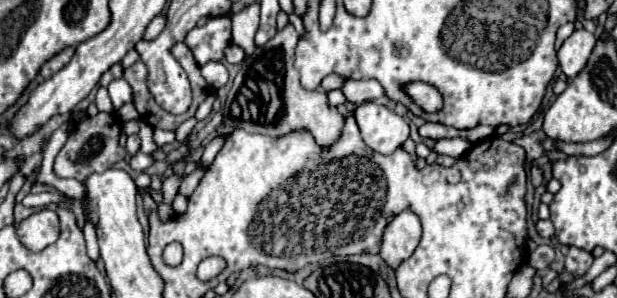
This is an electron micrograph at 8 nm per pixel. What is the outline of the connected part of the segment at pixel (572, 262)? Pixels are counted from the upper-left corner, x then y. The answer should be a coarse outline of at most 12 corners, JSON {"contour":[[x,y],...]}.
{"contour":[[570,248],[564,270],[582,276],[592,266],[592,254]]}

